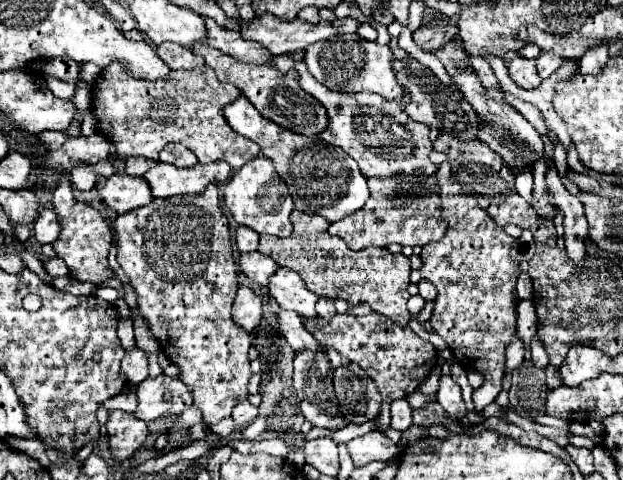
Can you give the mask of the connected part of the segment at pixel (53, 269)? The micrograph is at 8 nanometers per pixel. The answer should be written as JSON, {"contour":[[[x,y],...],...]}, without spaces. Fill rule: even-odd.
{"contour":[[[56,256],[56,258],[50,258],[44,262],[44,268],[50,276],[68,276],[68,268],[66,264]]]}

